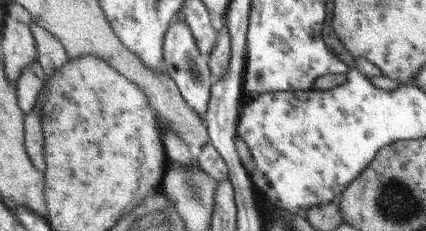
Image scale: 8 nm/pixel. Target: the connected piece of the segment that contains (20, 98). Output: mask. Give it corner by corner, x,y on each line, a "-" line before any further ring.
34,61
32,65
22,69
16,81
16,99
22,111
30,113
36,101
42,97
42,91
46,91
46,67

